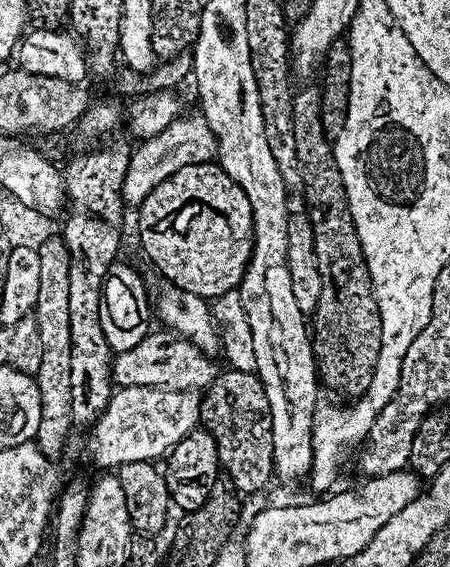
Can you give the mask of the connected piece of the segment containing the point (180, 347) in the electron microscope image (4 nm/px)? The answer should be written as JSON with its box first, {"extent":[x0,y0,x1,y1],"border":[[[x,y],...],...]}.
{"extent":[111,332,217,391],"border":[[[148,332],[137,344],[128,350],[118,351],[111,363],[111,377],[116,387],[157,386],[165,390],[202,391],[214,381],[217,367],[194,346],[190,337],[175,332],[155,334]]]}

